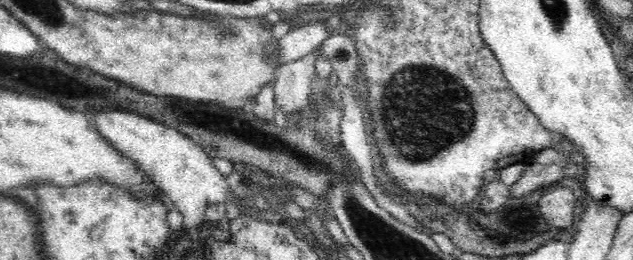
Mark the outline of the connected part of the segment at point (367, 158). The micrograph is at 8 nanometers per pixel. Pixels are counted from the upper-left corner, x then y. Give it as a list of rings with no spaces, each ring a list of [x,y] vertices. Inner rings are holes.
[[[338,80],[338,89],[342,94],[342,100],[344,100],[343,106],[343,115],[341,118],[341,144],[343,144],[343,148],[350,153],[350,156],[355,161],[356,165],[358,165],[359,173],[361,176],[361,181],[364,183],[364,186],[368,190],[368,192],[373,196],[377,206],[380,206],[382,210],[386,210],[389,214],[392,214],[394,218],[398,218],[400,222],[404,222],[404,224],[408,224],[408,226],[412,226],[412,228],[416,228],[418,232],[422,232],[422,234],[426,234],[428,236],[432,236],[426,227],[422,227],[422,225],[416,221],[414,216],[412,216],[404,207],[398,205],[396,202],[390,201],[388,196],[384,195],[382,189],[380,189],[380,184],[377,183],[377,178],[374,176],[374,162],[372,160],[372,150],[374,150],[374,140],[372,140],[372,132],[368,130],[368,122],[366,112],[364,107],[362,107],[357,100],[351,94],[350,88],[344,86]]]

